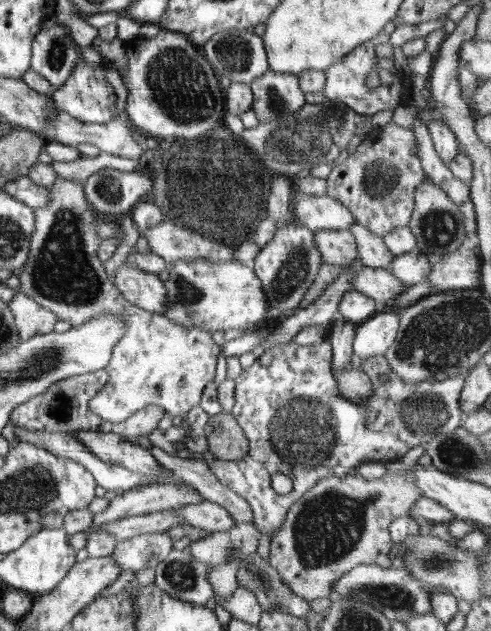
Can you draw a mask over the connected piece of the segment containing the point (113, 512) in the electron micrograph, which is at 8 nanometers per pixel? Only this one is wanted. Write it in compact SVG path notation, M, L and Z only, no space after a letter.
M184 483L152 484L122 493L112 500L105 512L93 516L89 529L111 524L121 518L141 516L151 512L173 511L189 504L201 504L203 497Z

